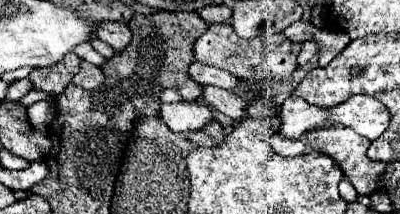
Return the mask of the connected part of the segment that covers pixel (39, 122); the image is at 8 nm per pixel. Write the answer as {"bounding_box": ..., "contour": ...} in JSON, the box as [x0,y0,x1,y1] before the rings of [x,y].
{"bounding_box":[28,100,56,130],"contour":[[[48,100],[34,102],[28,108],[28,120],[30,120],[32,128],[46,130],[56,120],[56,106],[54,106],[54,102],[48,102]]]}

